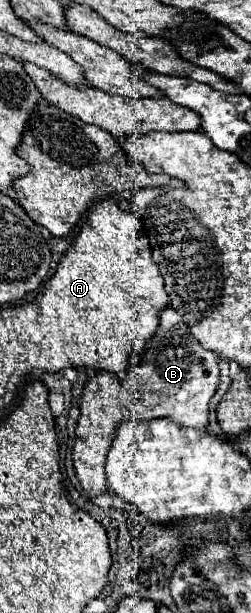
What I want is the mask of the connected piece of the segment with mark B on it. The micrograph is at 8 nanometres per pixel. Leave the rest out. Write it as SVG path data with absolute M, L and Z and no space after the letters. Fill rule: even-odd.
M166 307L160 315L160 325L150 339L150 343L142 349L132 353L130 359L130 371L128 377L118 381L114 373L108 371L96 371L88 377L84 383L84 391L80 397L80 417L76 425L76 443L72 449L72 459L74 459L74 469L78 475L78 481L82 483L84 491L94 497L100 495L106 489L106 477L104 477L104 465L106 465L106 455L114 439L114 429L116 425L126 419L126 417L142 417L142 419L156 419L156 417L170 417L178 425L184 427L194 427L194 429L206 429L208 425L208 401L218 389L220 381L220 369L218 369L218 359L212 351L206 351L190 333L188 325L182 323L182 315L174 311L172 307Z

